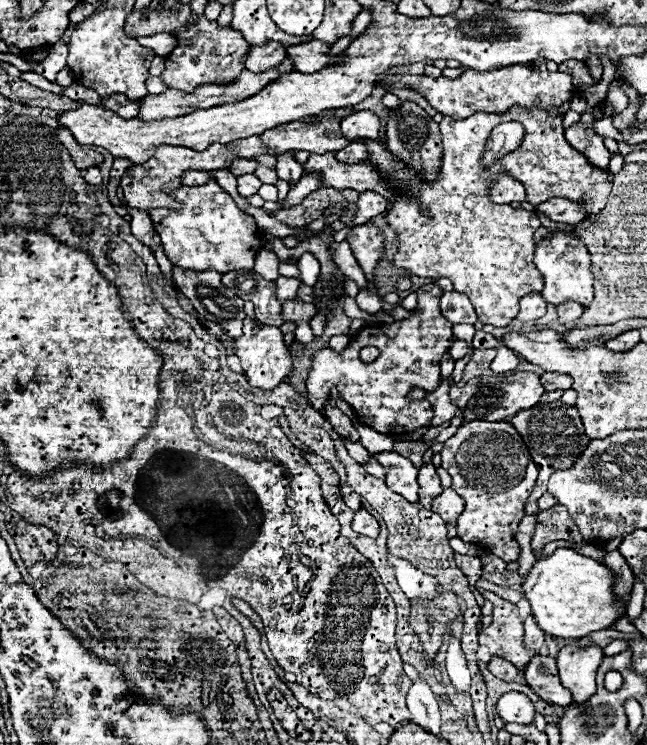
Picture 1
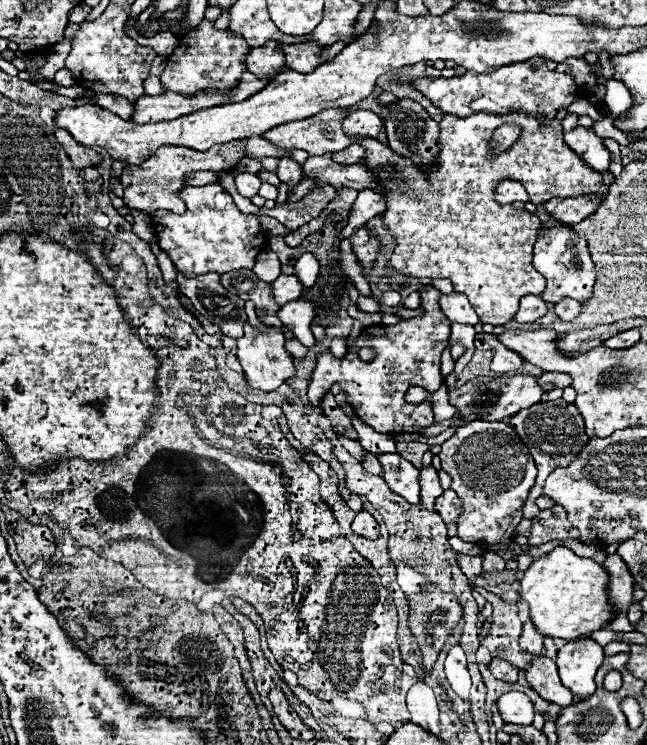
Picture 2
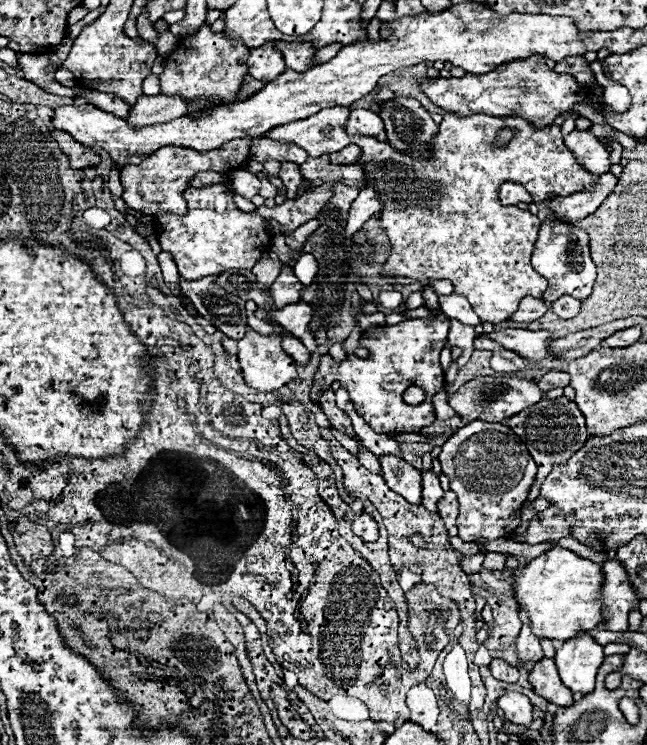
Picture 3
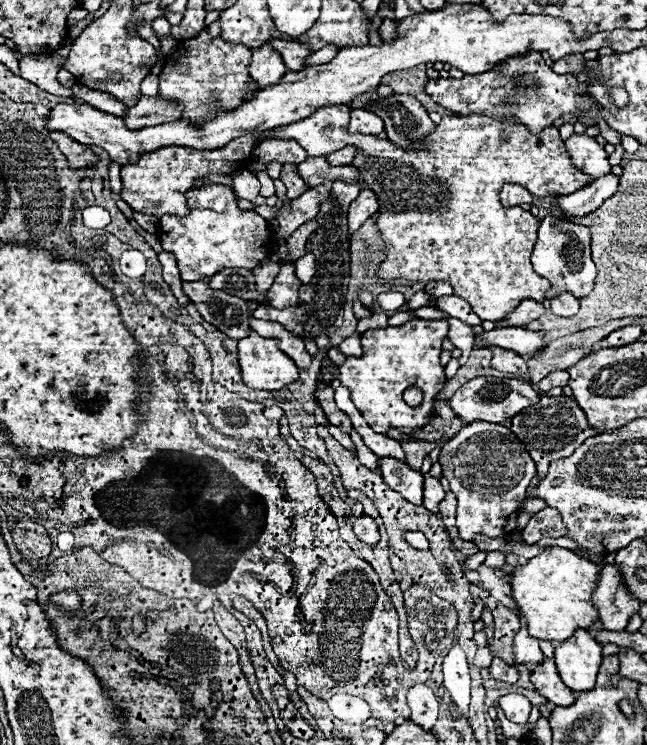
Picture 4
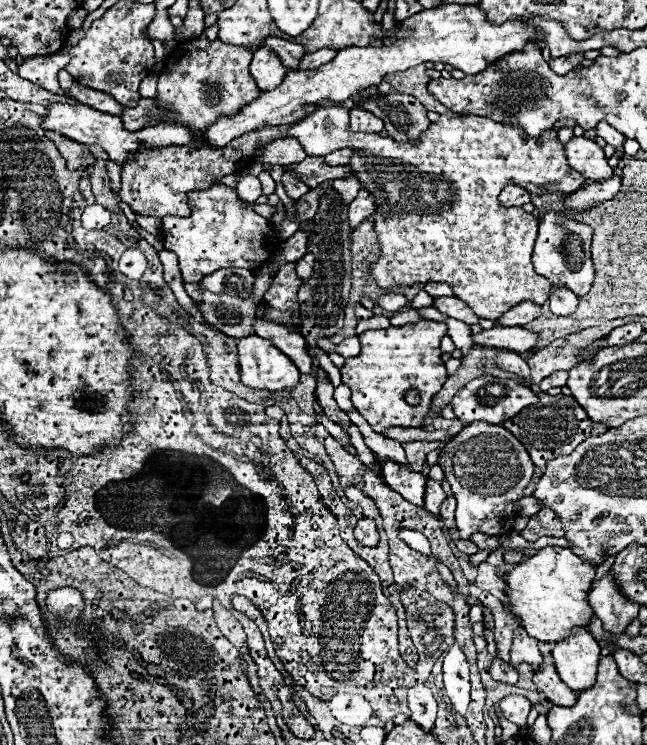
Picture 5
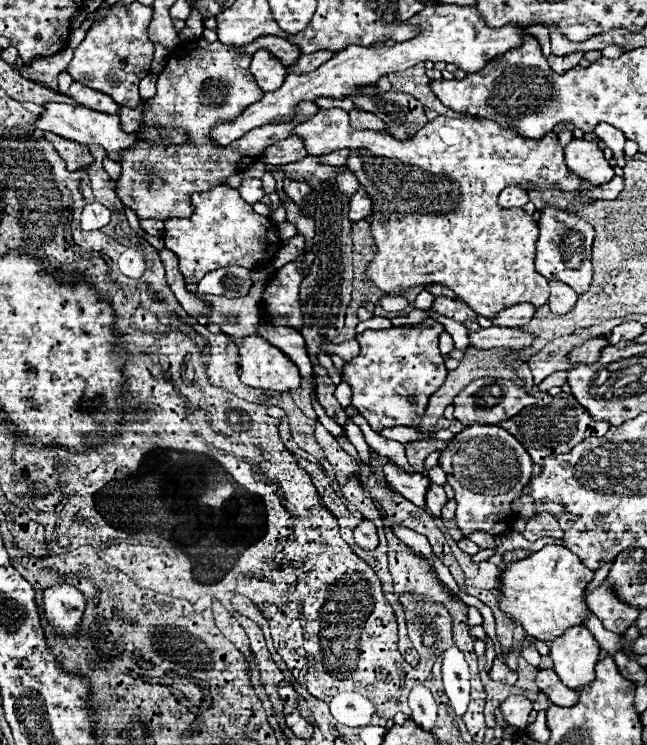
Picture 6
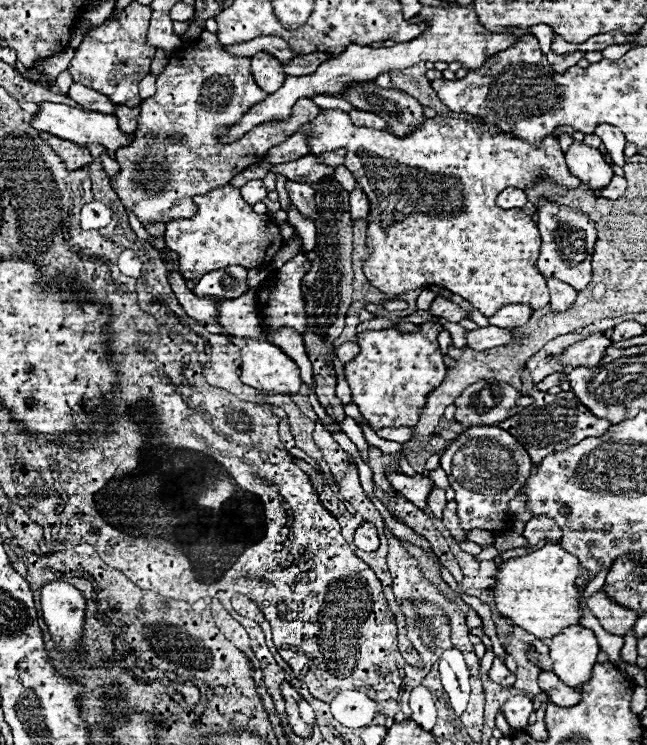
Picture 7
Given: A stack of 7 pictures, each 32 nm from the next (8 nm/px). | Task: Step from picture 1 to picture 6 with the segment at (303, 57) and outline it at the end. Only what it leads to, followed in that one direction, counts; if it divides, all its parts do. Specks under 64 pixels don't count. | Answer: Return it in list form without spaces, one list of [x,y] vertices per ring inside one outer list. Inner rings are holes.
[[[258,38],[256,42],[250,42],[248,46],[238,46],[236,52],[244,52],[244,54],[254,54],[258,50],[268,50],[270,54],[274,54],[276,58],[280,58],[280,62],[284,66],[290,66],[296,62],[296,58],[300,56],[300,50],[296,46],[292,46],[290,42],[286,42],[284,38]]]

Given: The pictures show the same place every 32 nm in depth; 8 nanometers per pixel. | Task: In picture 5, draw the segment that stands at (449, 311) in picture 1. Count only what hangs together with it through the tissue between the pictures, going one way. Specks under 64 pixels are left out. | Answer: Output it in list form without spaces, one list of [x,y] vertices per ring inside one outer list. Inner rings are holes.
[[[440,296],[434,300],[434,308],[442,314],[446,314],[448,318],[456,318],[460,322],[466,324],[478,324],[478,316],[470,310],[470,306],[466,302],[462,302],[456,296]]]

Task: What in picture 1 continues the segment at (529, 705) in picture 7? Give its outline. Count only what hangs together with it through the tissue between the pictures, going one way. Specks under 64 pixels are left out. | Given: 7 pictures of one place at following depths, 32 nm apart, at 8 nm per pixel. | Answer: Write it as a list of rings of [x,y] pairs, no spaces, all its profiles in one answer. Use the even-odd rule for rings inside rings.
[[[506,692],[500,696],[498,714],[504,722],[518,722],[518,724],[532,724],[534,720],[534,706],[530,698],[522,692]]]

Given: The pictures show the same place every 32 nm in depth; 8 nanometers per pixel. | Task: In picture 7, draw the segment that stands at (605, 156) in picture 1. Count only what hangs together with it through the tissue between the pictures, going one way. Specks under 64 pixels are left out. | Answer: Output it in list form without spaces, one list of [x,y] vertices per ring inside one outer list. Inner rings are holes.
[[[574,142],[570,146],[570,150],[566,152],[566,164],[570,172],[580,178],[580,182],[586,184],[590,190],[602,190],[614,176],[602,154],[586,146],[584,142]]]

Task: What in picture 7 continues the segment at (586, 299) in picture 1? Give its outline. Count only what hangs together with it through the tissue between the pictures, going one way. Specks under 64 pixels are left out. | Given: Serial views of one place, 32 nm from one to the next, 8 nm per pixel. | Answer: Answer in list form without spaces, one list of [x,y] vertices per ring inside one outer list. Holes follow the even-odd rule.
[[[540,198],[538,202],[538,230],[542,236],[542,248],[538,258],[538,268],[546,278],[558,278],[562,282],[568,282],[578,292],[584,290],[590,282],[592,274],[592,250],[596,242],[596,228],[592,226],[592,220],[570,206],[560,206],[556,202],[550,202],[546,198]]]

